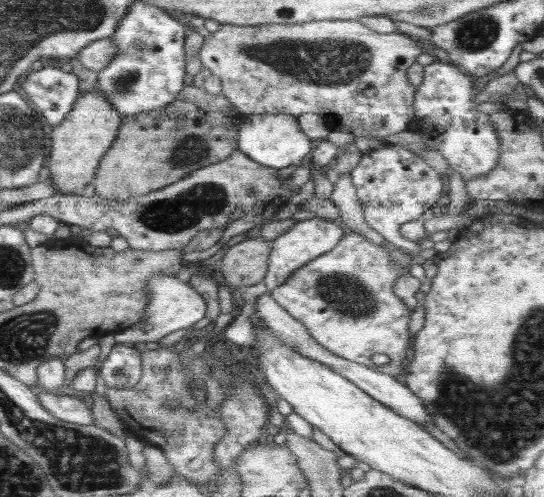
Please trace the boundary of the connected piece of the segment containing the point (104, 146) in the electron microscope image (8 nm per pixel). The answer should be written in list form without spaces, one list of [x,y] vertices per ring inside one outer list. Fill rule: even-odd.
[[[92,88],[92,90],[84,92],[83,96],[79,94],[67,118],[52,128],[52,132],[50,133],[52,148],[49,150],[46,167],[50,171],[48,179],[59,189],[60,194],[80,194],[81,190],[91,182],[92,178],[95,177],[100,160],[108,152],[108,149],[112,146],[112,142],[116,140],[122,122],[123,118],[121,118],[120,112],[117,112],[111,106],[108,99],[97,88]]]

